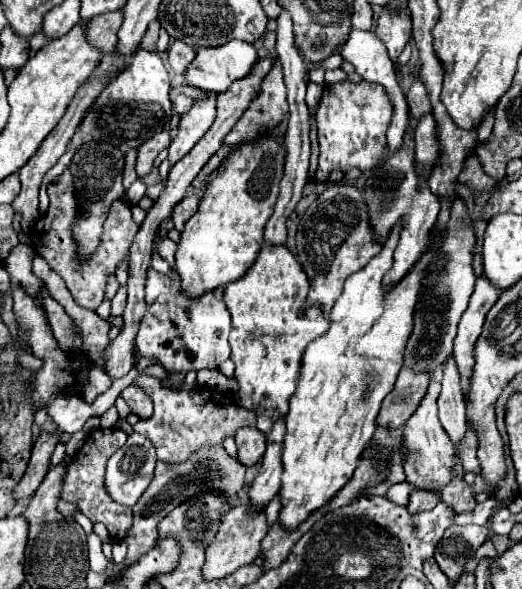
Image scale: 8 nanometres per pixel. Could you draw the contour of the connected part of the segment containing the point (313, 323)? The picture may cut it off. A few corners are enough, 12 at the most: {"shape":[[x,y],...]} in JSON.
{"shape":[[266,244],[224,288],[238,404],[268,434],[328,332],[308,276]]}

